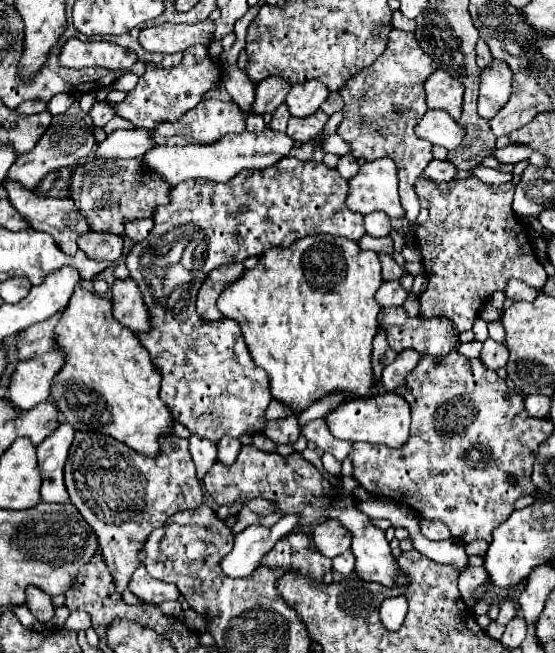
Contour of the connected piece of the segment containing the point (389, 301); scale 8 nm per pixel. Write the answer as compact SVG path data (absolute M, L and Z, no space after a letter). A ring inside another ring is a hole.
M391 281L379 287L375 299L381 307L401 307L403 301L407 299L407 291L401 287L399 281Z

